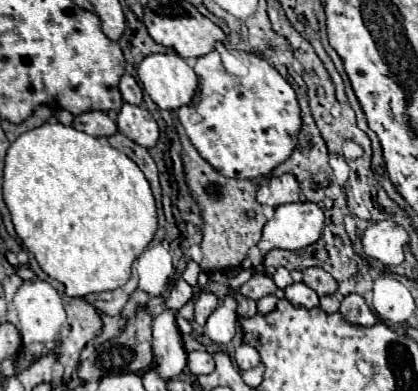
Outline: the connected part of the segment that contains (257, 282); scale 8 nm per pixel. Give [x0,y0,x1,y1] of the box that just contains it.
[239,274,277,300]

